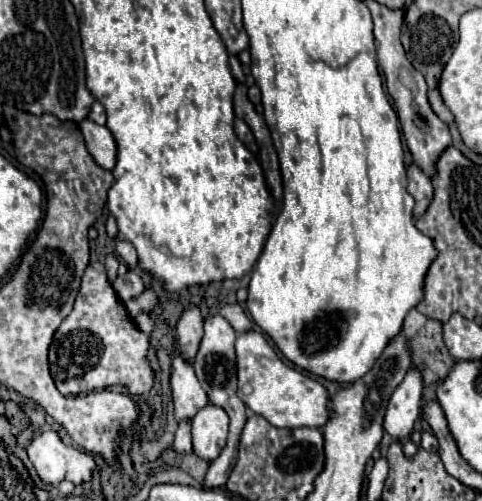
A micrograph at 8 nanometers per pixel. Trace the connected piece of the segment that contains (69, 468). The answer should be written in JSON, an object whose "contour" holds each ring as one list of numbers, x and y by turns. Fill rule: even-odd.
{"contour":[[52,430,48,432,42,432,40,436,36,436,30,446,28,446,28,458,30,462,34,464,36,468,36,474,40,476,40,480,44,484,60,484,62,480,70,480,72,484,82,484,82,482,88,482,92,478,92,472,96,468,96,462,92,458,92,454,88,454,86,450,78,450,74,446,66,446,60,436]]}

